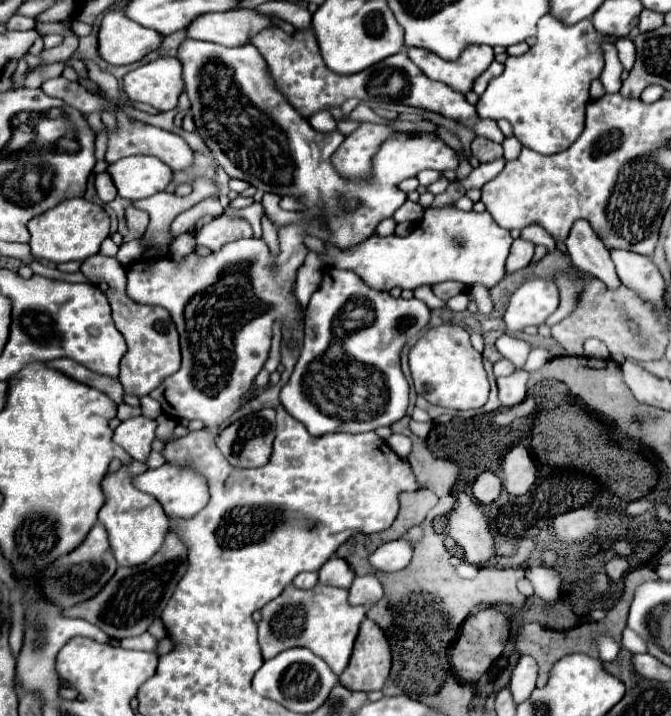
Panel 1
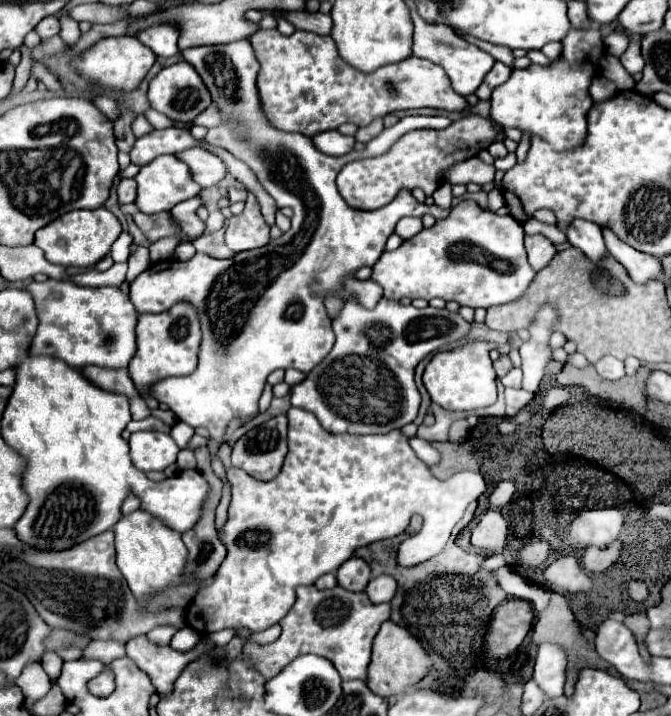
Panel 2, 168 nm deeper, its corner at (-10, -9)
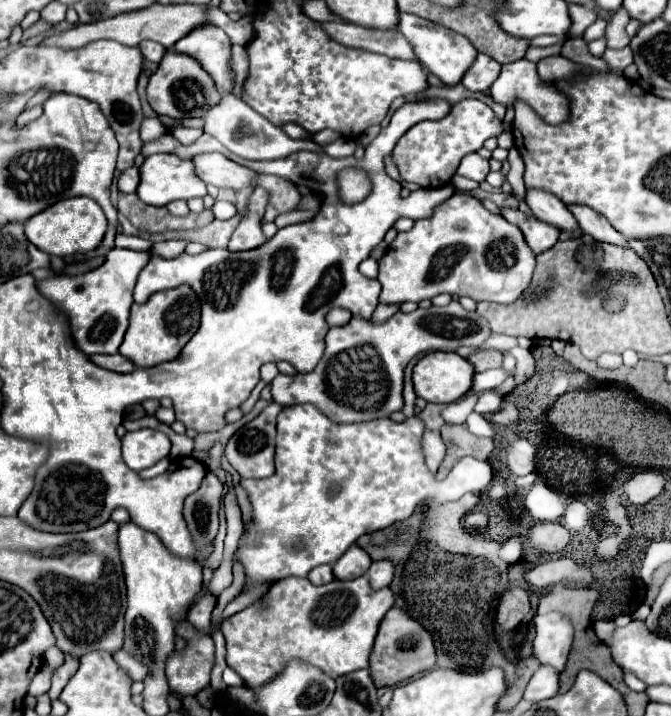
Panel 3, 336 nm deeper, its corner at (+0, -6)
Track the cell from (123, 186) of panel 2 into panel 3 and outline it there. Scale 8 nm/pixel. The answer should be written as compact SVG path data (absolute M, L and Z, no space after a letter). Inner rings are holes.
M130 167L130 169L126 169L126 171L118 177L118 189L120 189L122 193L134 193L136 187L138 187L138 181L140 181L138 167Z

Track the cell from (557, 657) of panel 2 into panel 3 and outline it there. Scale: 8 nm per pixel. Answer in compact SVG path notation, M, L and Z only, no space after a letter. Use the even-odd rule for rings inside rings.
M554 611L548 615L536 615L534 627L536 639L532 655L540 661L540 665L550 665L558 673L562 673L574 635L570 619Z

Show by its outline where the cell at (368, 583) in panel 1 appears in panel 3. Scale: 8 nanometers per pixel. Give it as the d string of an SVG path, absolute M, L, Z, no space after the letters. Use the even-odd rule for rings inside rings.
M374 561L366 573L372 589L384 589L390 585L394 575L394 567L390 561Z

